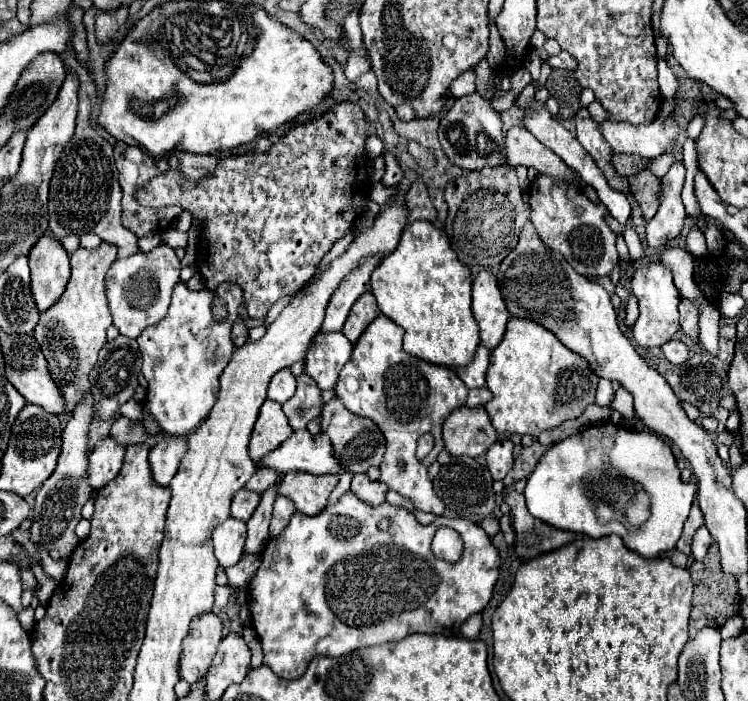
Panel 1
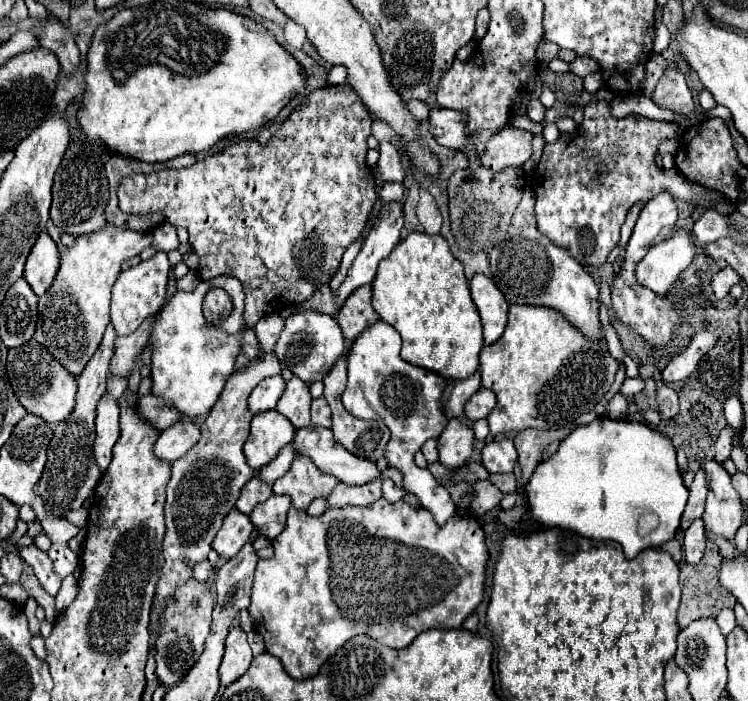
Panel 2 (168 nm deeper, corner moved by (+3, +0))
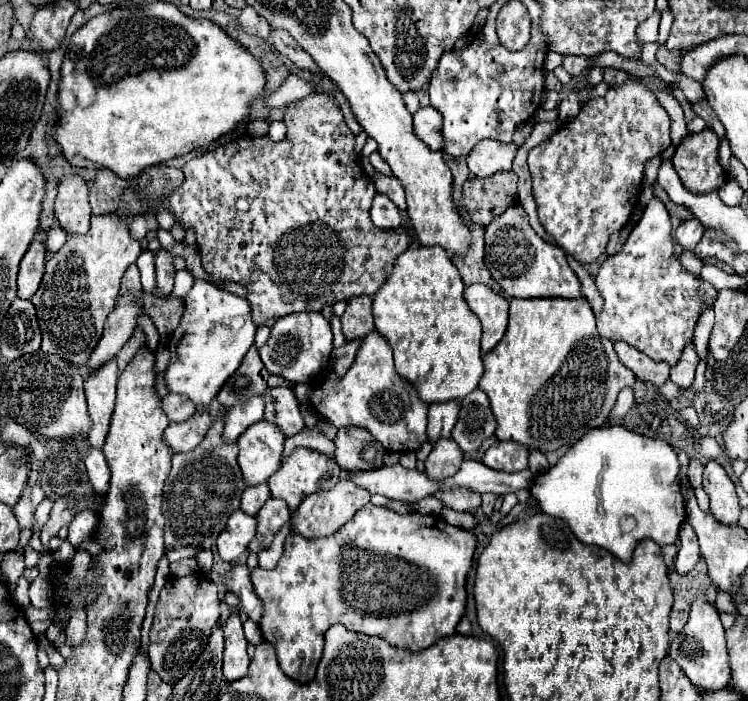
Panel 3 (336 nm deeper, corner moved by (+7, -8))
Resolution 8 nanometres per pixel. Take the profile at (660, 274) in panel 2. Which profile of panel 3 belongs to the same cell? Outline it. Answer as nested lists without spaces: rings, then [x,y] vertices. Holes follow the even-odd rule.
[[[688,218],[688,220],[684,220],[684,222],[678,226],[678,230],[676,230],[676,240],[678,240],[678,244],[680,244],[682,248],[692,250],[692,248],[700,242],[704,230],[706,230],[706,228],[700,224],[700,220]]]

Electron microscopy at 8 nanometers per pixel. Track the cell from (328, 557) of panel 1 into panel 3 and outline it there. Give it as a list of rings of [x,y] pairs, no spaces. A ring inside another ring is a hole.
[[[366,504],[336,536],[324,540],[304,540],[290,534],[284,554],[274,570],[256,568],[252,584],[264,604],[260,630],[266,642],[276,646],[284,674],[296,682],[312,682],[322,658],[324,632],[332,624],[342,624],[352,632],[372,634],[388,640],[396,648],[424,650],[440,638],[452,636],[464,616],[466,576],[472,568],[476,538],[464,528],[446,524],[440,516],[396,514],[388,508]]]

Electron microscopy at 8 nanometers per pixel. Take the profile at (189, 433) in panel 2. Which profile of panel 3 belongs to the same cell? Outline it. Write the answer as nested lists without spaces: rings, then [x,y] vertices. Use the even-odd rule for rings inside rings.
[[[200,410],[184,422],[172,422],[164,432],[166,444],[174,452],[190,452],[202,442],[210,426],[212,426],[212,418],[208,410]]]

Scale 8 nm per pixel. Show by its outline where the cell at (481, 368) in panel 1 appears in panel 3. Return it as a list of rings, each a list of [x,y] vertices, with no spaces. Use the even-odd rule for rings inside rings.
[[[438,402],[428,410],[428,442],[436,442],[438,438],[450,438],[450,432],[458,420],[458,402]]]

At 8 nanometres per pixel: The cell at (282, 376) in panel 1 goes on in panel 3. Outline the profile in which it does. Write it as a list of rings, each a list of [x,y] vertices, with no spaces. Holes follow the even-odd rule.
[[[256,396],[256,400],[248,400],[244,404],[236,404],[236,408],[228,408],[224,416],[224,442],[232,444],[240,438],[240,434],[250,426],[264,418],[264,398]]]

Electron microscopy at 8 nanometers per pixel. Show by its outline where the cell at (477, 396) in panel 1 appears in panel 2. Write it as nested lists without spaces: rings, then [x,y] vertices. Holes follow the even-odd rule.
[[[480,388],[480,390],[466,402],[464,414],[466,414],[468,420],[476,422],[476,420],[480,420],[480,418],[486,418],[486,416],[492,412],[494,406],[496,406],[496,396],[494,396],[490,390]]]

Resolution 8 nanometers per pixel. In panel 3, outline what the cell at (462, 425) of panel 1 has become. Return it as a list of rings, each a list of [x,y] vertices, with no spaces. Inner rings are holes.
[[[448,438],[448,440],[438,440],[430,452],[430,456],[426,458],[426,476],[430,476],[430,480],[446,480],[448,476],[454,476],[460,470],[464,454],[460,452],[458,444]]]

